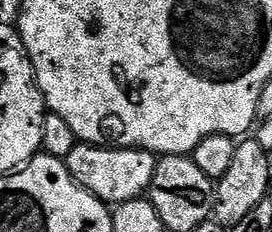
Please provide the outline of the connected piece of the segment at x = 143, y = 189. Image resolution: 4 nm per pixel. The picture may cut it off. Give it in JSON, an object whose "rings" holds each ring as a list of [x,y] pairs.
{"rings":[[[76,142],[73,153],[69,153],[65,162],[71,176],[89,189],[93,197],[108,205],[118,205],[142,199],[150,192],[157,157],[138,147],[95,147],[92,143]]]}

